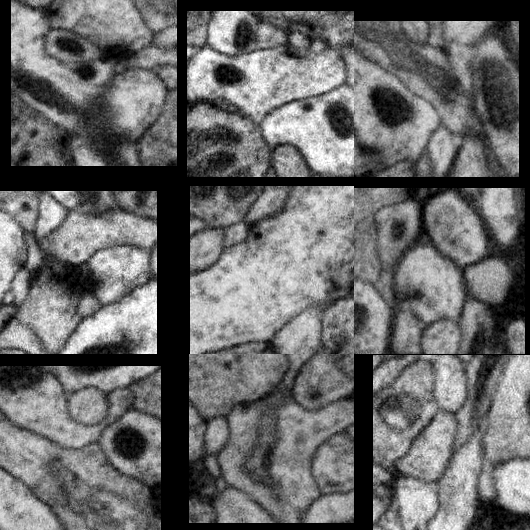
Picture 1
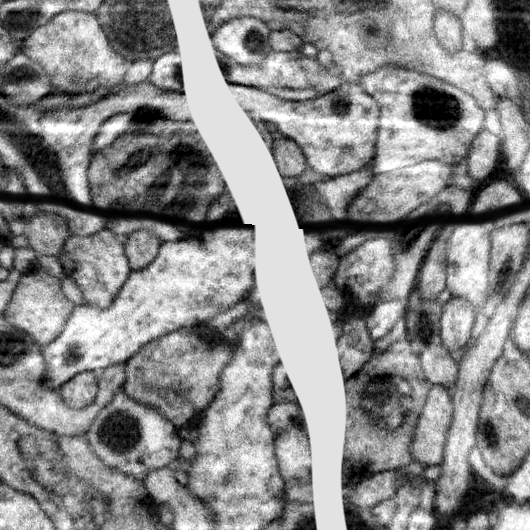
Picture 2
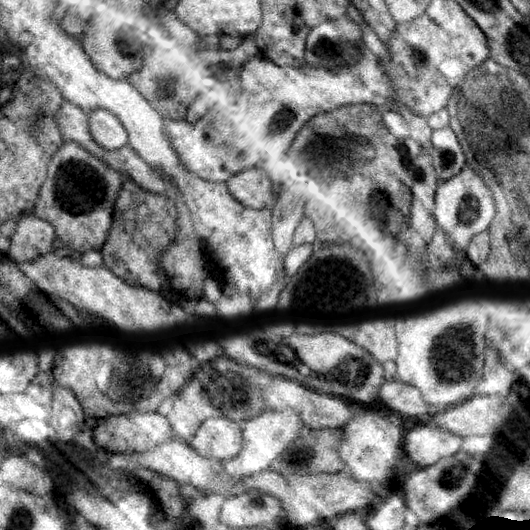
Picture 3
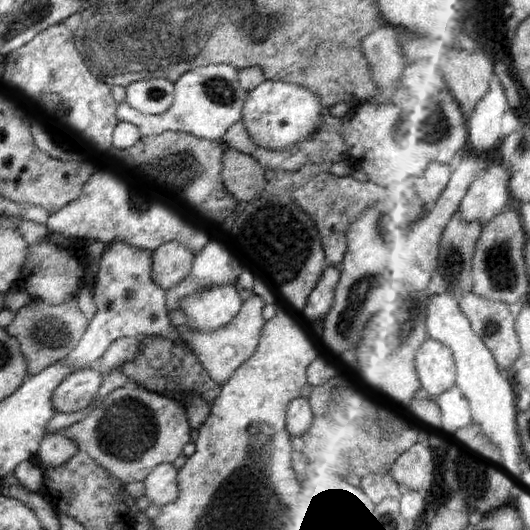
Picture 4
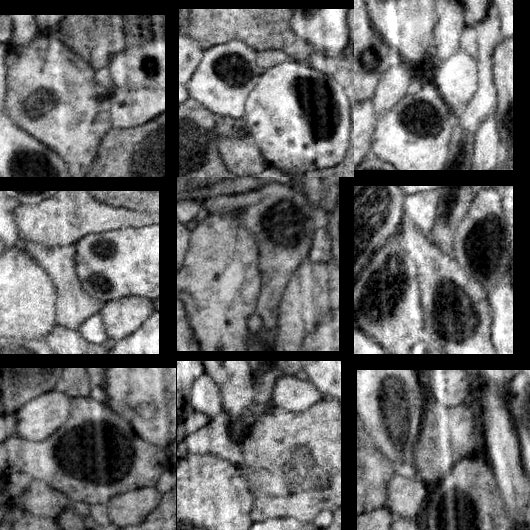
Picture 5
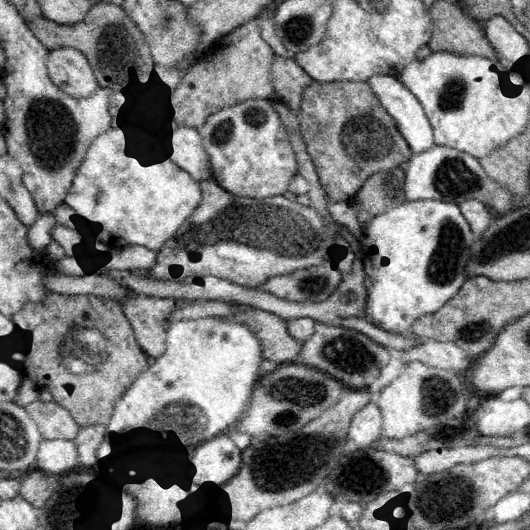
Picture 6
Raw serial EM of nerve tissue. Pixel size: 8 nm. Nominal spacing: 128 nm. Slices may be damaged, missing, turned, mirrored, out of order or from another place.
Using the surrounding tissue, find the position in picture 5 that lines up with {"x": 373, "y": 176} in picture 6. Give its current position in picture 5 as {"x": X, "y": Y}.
{"x": 206, "y": 148}

